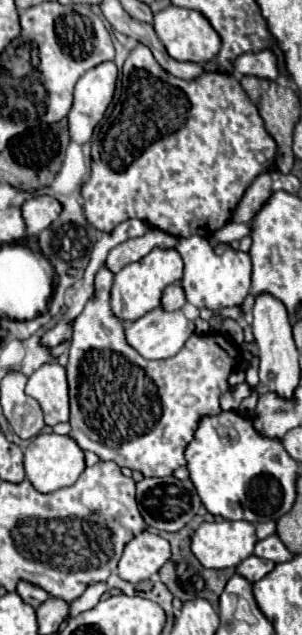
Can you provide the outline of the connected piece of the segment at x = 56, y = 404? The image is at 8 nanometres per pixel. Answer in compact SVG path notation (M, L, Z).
M45 363L27 381L25 393L33 397L45 415L45 425L69 421L69 389L65 367L59 363Z

